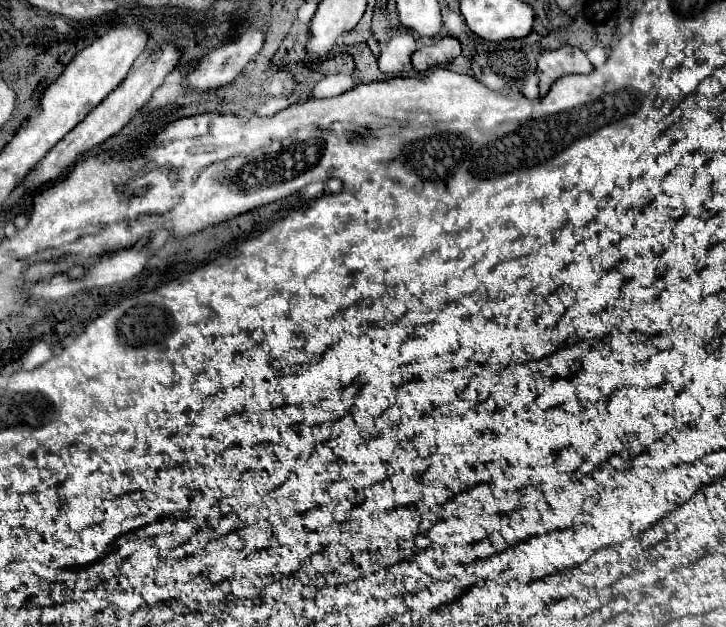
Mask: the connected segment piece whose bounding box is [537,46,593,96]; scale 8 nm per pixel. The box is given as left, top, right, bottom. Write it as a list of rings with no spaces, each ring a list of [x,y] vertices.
[[[561,46],[559,50],[543,52],[537,60],[537,76],[539,76],[539,90],[545,96],[551,84],[567,74],[589,74],[593,70],[591,62],[587,60],[585,52],[575,46]]]

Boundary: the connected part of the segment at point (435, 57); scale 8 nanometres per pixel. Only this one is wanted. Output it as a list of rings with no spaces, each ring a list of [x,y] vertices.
[[[451,36],[435,38],[429,44],[421,44],[413,52],[413,68],[417,72],[425,72],[427,68],[449,64],[459,54],[461,54],[461,42],[457,38],[451,38]]]

